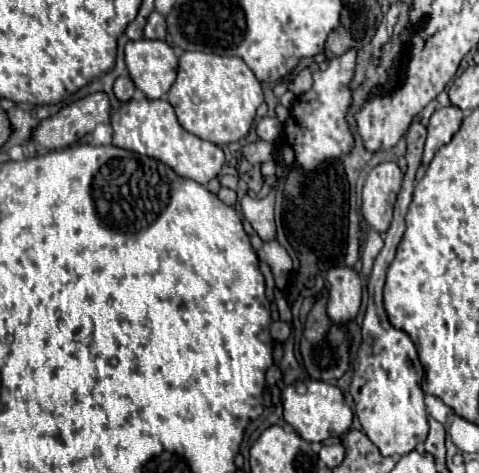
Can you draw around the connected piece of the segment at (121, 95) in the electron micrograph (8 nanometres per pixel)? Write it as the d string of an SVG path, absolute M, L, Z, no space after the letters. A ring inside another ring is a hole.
M118 77L114 81L114 95L118 101L128 101L134 97L134 93L136 93L136 89L128 77Z

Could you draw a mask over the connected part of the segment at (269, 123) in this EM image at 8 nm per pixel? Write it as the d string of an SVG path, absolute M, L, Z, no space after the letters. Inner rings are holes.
M264 117L260 119L260 123L256 125L256 133L262 141L268 141L268 143L276 143L276 139L280 137L282 133L282 125L276 117Z

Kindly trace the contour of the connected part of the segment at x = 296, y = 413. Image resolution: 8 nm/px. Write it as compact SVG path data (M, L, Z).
M296 381L288 385L282 393L284 405L284 419L294 427L294 431L314 443L322 443L328 437L340 437L350 429L352 423L352 409L346 405L342 391L336 385L324 381Z

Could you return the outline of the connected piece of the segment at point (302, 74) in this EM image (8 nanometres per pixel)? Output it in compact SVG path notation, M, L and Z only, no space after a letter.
M304 67L304 69L300 69L298 75L296 75L296 79L294 79L294 83L292 83L292 91L294 91L294 95L300 95L300 93L308 91L310 87L312 87L312 75L310 75L310 69Z

